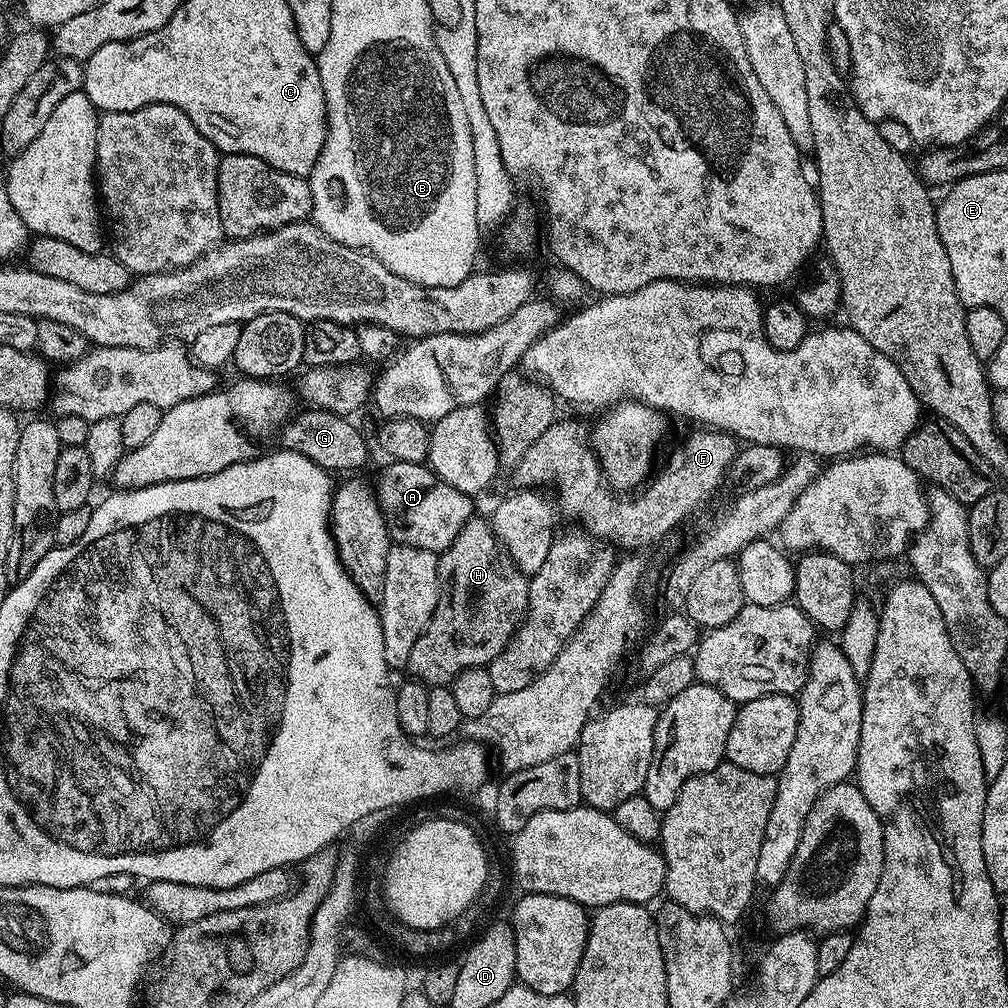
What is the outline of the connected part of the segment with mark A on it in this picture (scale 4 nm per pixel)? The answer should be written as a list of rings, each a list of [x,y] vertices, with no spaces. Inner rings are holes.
[[[394,460],[385,465],[380,472],[380,481],[377,482],[376,488],[374,487],[374,495],[380,502],[389,537],[397,544],[409,544],[418,550],[430,550],[437,554],[444,552],[452,545],[454,538],[458,538],[462,526],[466,526],[466,522],[473,519],[473,497],[462,494],[460,490],[454,490],[452,486],[446,486],[432,473],[427,463],[415,464]]]

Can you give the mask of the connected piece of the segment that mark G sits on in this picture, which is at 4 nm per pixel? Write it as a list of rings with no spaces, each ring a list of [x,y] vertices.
[[[309,407],[308,412],[297,411],[292,419],[288,421],[278,432],[279,438],[284,439],[283,447],[290,452],[297,452],[306,458],[310,458],[310,462],[314,462],[318,466],[322,466],[330,474],[336,472],[348,472],[344,474],[352,474],[355,468],[360,468],[368,460],[368,444],[364,441],[364,436],[351,423],[349,417],[339,416],[336,412],[328,412],[324,408]]]

